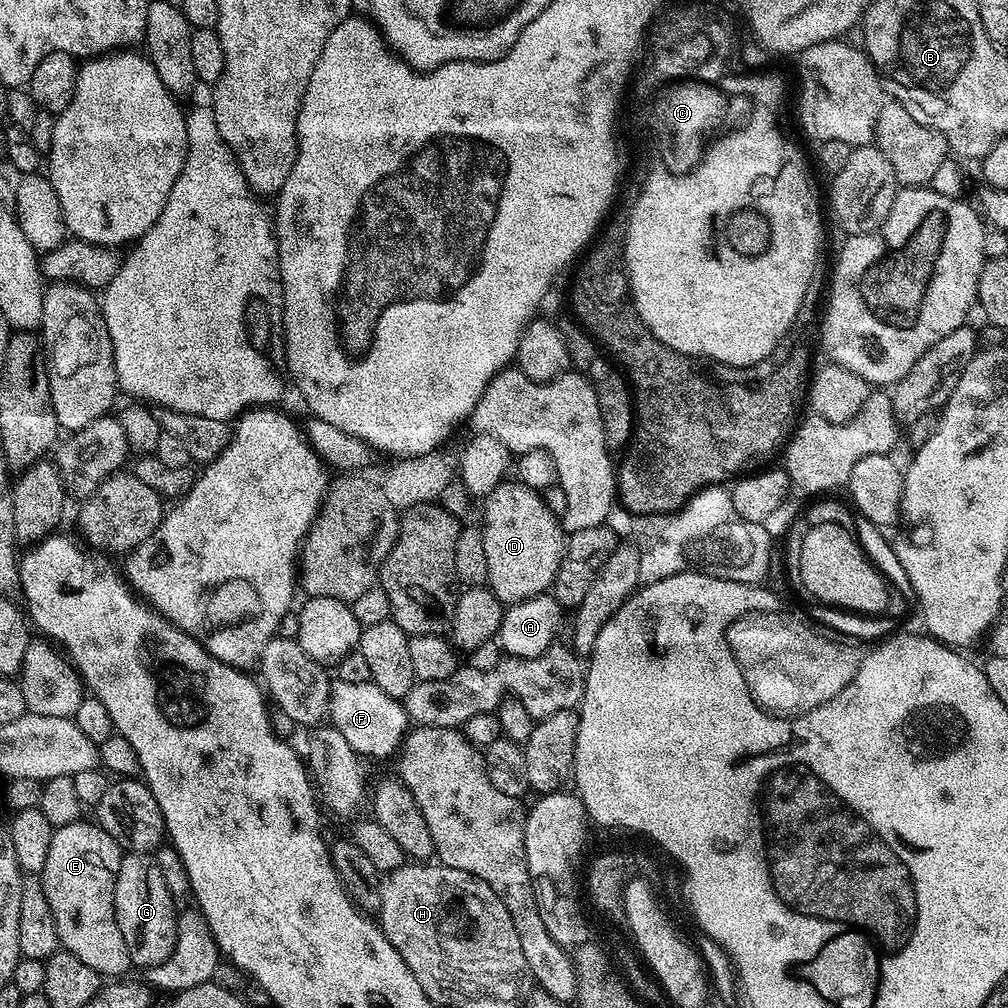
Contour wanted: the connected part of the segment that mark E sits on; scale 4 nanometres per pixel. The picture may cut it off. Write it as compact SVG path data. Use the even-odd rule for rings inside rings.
M77 822L53 831L50 855L46 858L46 866L42 873L46 898L50 902L50 910L54 910L54 922L58 926L58 938L63 951L86 962L86 966L90 966L90 970L97 972L101 978L120 978L127 968L133 967L130 950L126 950L126 938L122 938L122 930L118 930L114 906L116 875L120 869L122 849L99 824L84 823Z

